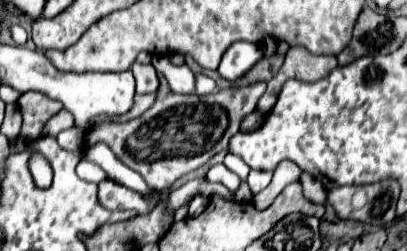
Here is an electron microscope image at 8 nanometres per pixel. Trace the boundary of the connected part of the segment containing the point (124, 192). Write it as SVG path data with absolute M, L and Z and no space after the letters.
M104 179L102 183L98 183L98 199L102 203L102 207L106 207L108 211L124 211L124 209L132 209L138 215L148 215L158 199L158 193L152 193L150 197L144 197L138 191L132 191L112 179Z

